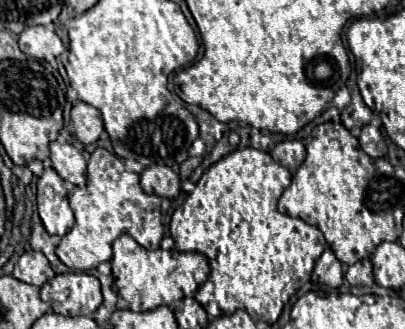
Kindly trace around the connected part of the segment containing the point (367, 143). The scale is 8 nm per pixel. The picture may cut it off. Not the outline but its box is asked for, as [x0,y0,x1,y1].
[360,125,386,159]

